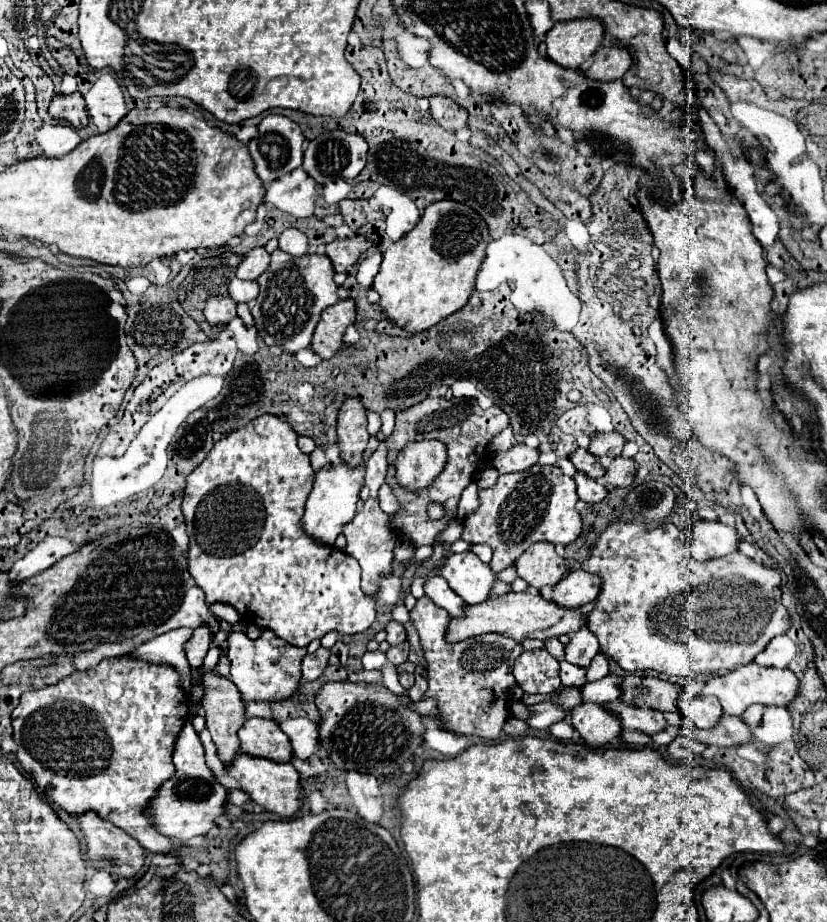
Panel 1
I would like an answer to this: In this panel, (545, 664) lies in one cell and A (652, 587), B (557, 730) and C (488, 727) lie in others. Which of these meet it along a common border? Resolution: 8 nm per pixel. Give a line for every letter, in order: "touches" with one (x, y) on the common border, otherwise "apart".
A: apart
B: apart
C: touches (513, 667)

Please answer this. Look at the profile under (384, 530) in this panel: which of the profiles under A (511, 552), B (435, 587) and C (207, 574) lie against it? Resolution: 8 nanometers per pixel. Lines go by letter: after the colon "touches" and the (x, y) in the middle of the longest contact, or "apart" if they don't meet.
A: apart
B: apart
C: touches (360, 575)

